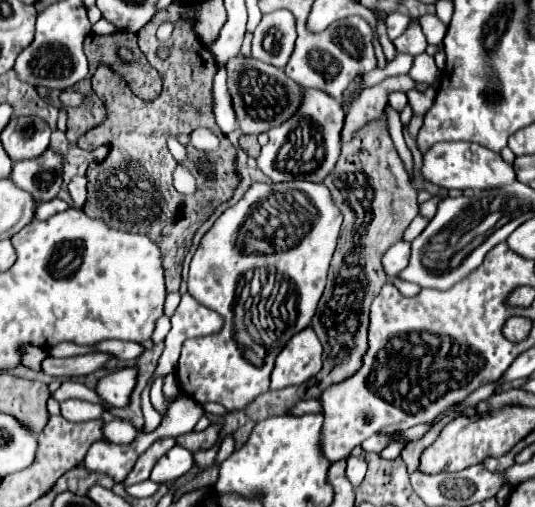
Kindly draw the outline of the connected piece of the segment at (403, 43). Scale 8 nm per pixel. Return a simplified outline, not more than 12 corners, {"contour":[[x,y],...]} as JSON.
{"contour":[[414,21],[408,33],[394,41],[400,53],[424,53],[424,41],[420,25]]}

